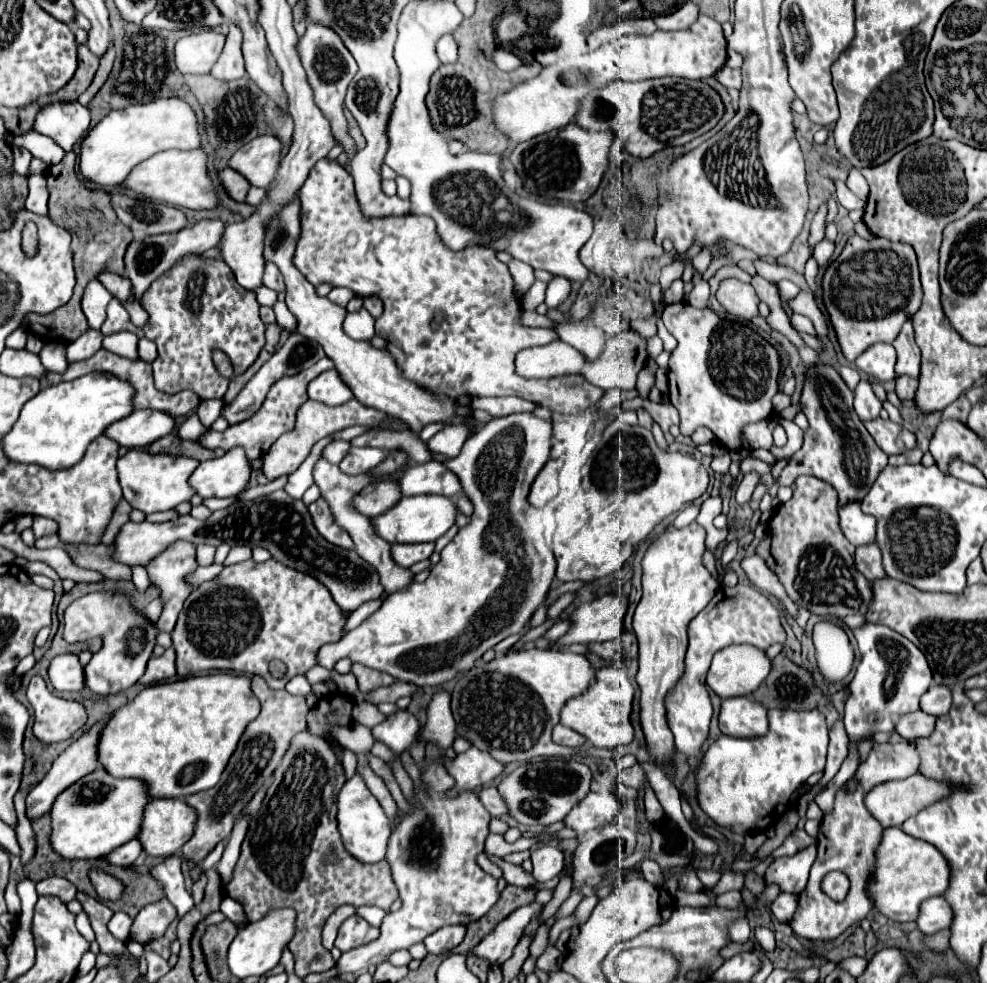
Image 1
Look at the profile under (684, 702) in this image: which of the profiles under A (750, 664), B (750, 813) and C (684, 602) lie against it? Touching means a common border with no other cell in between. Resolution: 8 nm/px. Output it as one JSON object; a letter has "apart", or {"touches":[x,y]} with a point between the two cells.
{"A":{"touches":[736,644]},"B":{"touches":[701,762]},"C":{"touches":[684,667]}}

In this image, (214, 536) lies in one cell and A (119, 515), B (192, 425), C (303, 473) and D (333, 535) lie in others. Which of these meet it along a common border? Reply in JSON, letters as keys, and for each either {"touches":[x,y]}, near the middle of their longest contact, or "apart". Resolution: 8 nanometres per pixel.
{"A":{"touches":[121,528]},"B":"apart","C":{"touches":[290,495]},"D":{"touches":[322,535]}}

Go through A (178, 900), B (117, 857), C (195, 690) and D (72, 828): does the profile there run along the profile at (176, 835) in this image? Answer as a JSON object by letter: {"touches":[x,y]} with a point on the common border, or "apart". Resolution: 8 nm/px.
{"A":{"touches":[170,855]},"B":{"touches":[141,844]},"C":{"touches":[167,798]},"D":{"touches":[141,818]}}

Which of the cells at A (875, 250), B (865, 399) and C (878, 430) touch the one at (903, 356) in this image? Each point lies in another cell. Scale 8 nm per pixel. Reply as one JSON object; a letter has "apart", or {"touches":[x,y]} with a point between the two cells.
{"A":{"touches":[900,329]},"B":"apart","C":"apart"}

